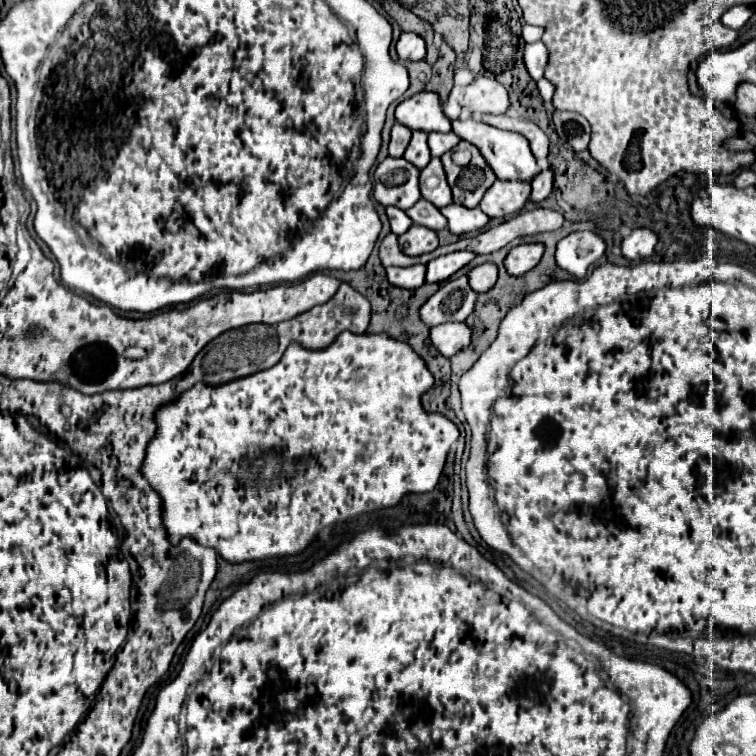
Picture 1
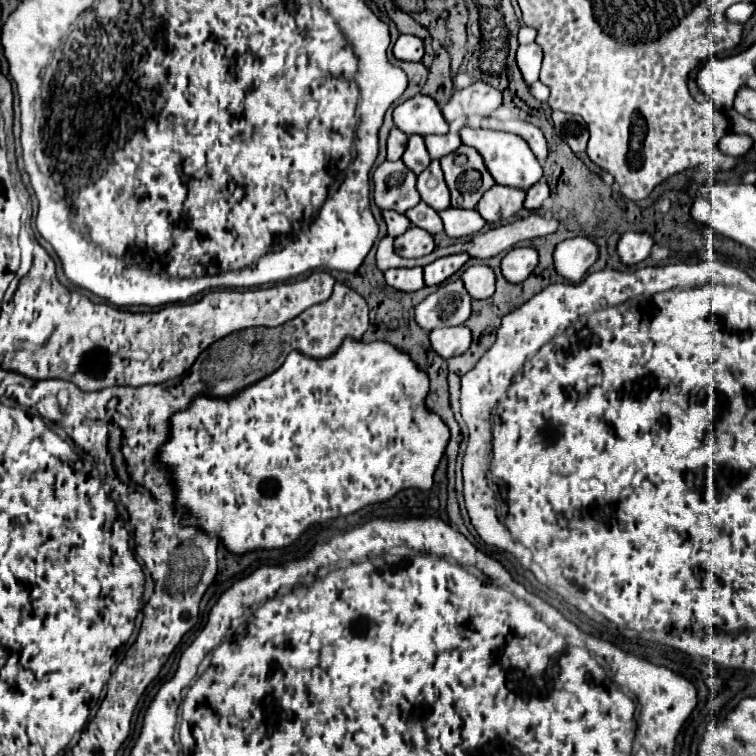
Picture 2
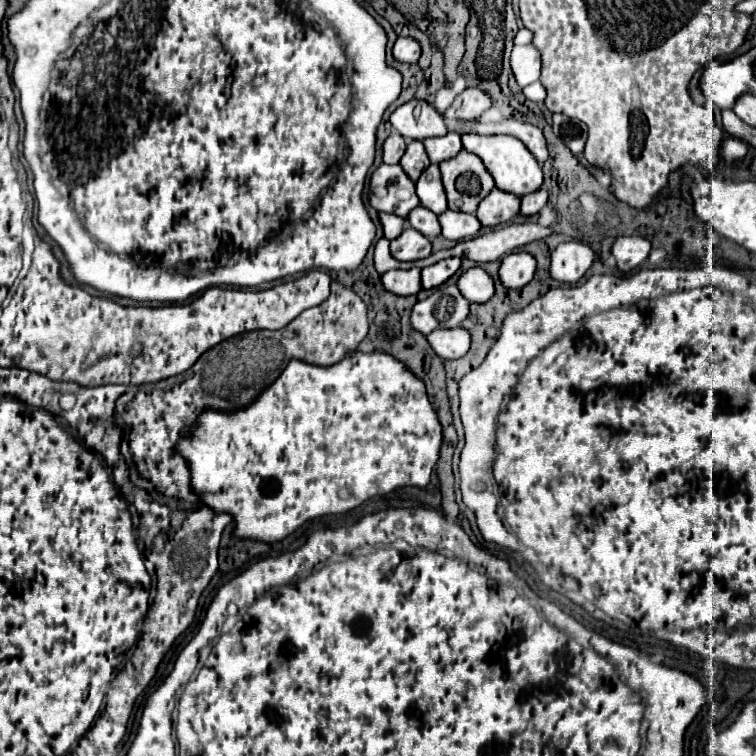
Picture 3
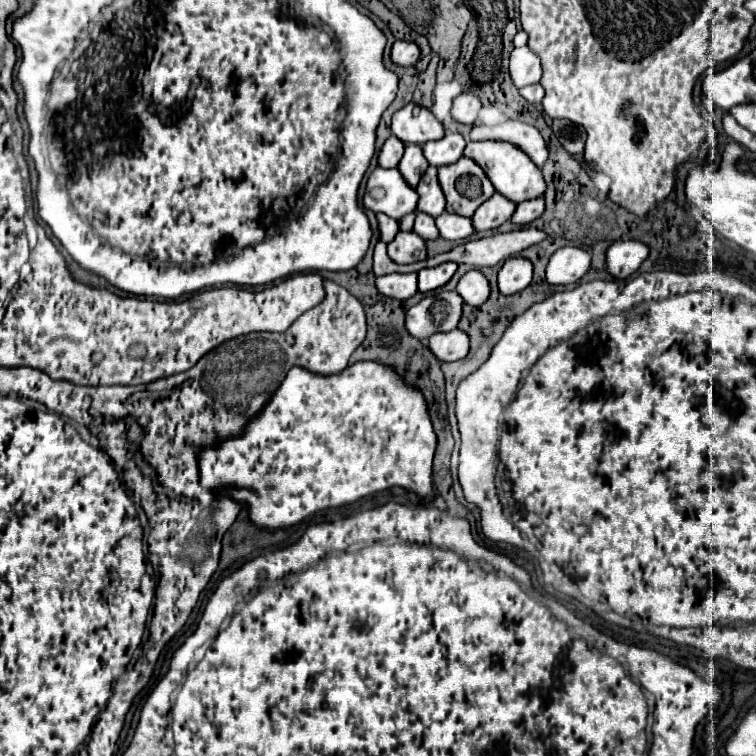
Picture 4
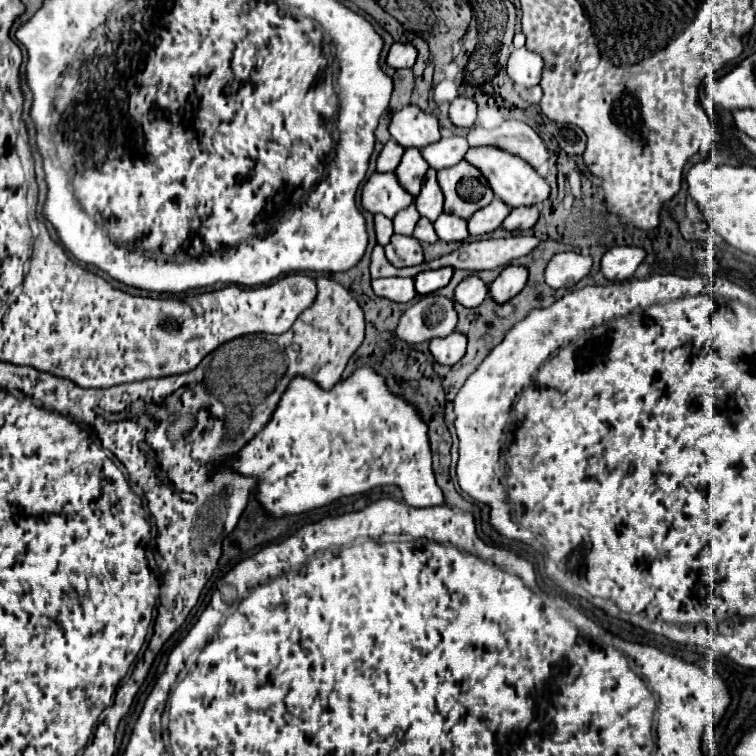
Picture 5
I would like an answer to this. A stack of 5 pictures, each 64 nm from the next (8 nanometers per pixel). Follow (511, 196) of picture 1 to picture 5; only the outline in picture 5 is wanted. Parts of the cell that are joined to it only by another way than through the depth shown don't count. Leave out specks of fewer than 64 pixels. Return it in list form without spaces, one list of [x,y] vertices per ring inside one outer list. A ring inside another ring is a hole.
[[[494,198],[488,206],[480,208],[480,210],[468,220],[468,232],[470,232],[472,236],[494,232],[496,228],[502,226],[504,218],[506,218],[510,212],[512,212],[510,206],[506,206],[500,198]]]

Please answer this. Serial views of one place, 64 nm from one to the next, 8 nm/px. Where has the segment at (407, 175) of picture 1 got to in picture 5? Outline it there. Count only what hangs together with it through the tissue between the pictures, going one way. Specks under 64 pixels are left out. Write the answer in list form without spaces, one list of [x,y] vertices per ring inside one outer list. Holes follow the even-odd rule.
[[[374,172],[374,174],[368,178],[368,182],[364,184],[364,188],[362,188],[362,208],[368,210],[368,212],[372,212],[372,214],[380,212],[380,214],[384,214],[386,218],[394,218],[396,212],[408,208],[412,202],[414,202],[414,196],[408,194],[408,192],[400,186],[400,182],[396,180],[396,174],[394,174],[394,172],[384,172],[384,174],[382,174],[382,172]]]

